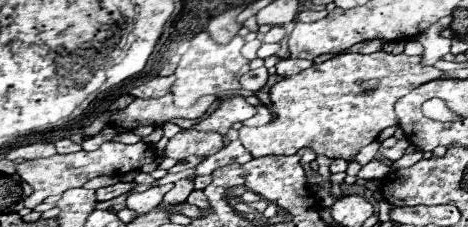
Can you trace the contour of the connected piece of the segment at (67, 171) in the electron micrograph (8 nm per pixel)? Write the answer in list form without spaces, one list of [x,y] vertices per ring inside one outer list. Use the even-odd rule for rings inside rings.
[[[104,142],[94,152],[74,152],[74,154],[54,154],[50,158],[38,158],[38,160],[26,160],[16,166],[16,172],[34,188],[32,196],[24,202],[26,208],[34,210],[38,204],[42,204],[52,194],[64,194],[68,188],[82,186],[86,180],[92,180],[102,174],[126,174],[132,170],[140,170],[144,164],[154,160],[154,146],[146,142],[136,144],[120,144],[120,142]]]

